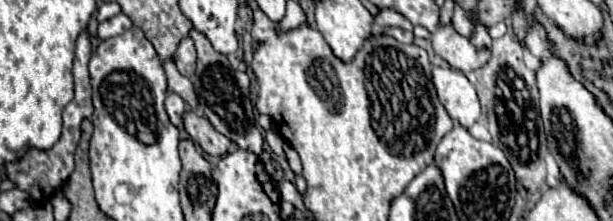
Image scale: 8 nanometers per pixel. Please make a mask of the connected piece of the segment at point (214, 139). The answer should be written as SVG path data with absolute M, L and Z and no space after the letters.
M187 111L187 113L183 113L183 125L185 125L185 131L189 133L191 141L197 143L205 153L209 153L213 157L221 157L229 151L231 141L225 135L221 135L207 117Z

